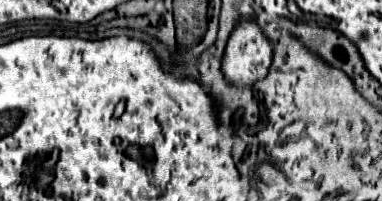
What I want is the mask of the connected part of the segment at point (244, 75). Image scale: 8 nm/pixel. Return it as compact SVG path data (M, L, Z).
M240 18L234 26L226 54L224 54L224 76L232 84L254 84L266 76L272 64L272 42L254 18Z

